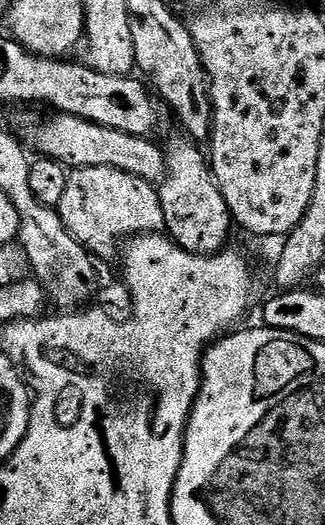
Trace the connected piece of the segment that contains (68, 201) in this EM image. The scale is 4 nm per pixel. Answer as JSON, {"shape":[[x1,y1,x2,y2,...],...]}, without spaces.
{"shape":[[82,166,73,169,58,209,64,227,101,260,114,257,116,249,118,254,123,238,132,240,164,230,159,189,153,183,130,176,118,168]]}

